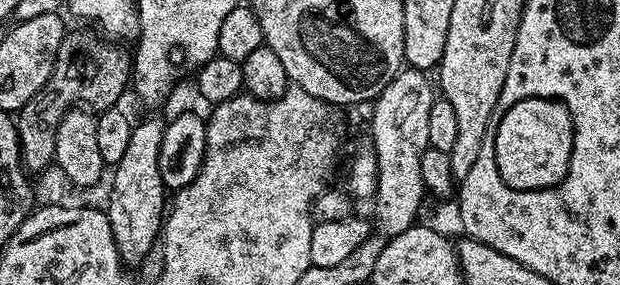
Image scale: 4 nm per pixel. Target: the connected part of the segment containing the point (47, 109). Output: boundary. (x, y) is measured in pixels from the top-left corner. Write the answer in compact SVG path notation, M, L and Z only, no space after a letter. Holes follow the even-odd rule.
M66 32L63 43L59 47L57 66L47 79L43 89L40 89L30 101L16 114L17 138L21 144L23 165L30 174L38 175L55 161L55 135L63 115L68 109L85 106L93 111L112 109L130 88L133 63L130 50L119 47L118 42L106 39L93 33ZM77 52L85 53L89 66L85 69L85 77L81 77L81 69L73 62Z

